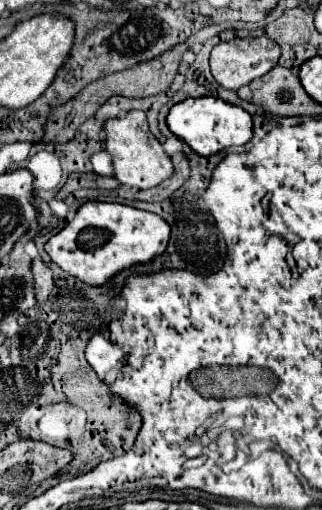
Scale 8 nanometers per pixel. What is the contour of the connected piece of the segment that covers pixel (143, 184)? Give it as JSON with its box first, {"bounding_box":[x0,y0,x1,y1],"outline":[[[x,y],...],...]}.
{"bounding_box":[104,111,174,189],"outline":[[[128,111],[128,115],[124,117],[108,119],[104,123],[104,133],[106,133],[106,139],[104,139],[106,151],[112,155],[114,177],[122,185],[134,187],[134,189],[152,189],[172,175],[174,165],[170,161],[170,155],[150,133],[144,111]]]}

